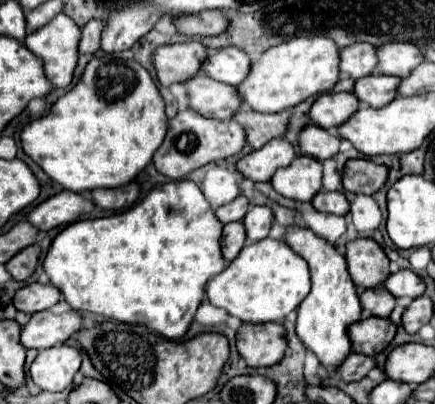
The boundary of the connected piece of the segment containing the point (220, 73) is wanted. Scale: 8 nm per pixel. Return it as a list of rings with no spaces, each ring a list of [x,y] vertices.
[[[224,47],[204,61],[202,71],[216,81],[228,85],[240,85],[250,71],[250,57],[238,47]]]

